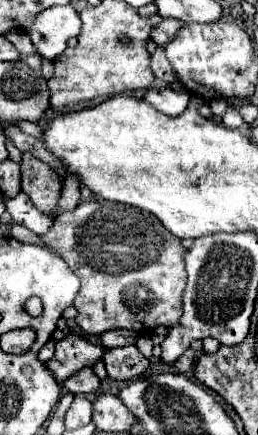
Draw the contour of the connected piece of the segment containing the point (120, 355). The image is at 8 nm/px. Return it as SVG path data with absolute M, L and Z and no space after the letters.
M135 345L107 349L107 355L103 355L103 363L107 367L107 375L115 381L137 379L151 365Z

